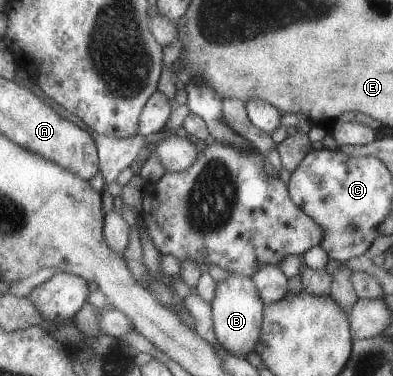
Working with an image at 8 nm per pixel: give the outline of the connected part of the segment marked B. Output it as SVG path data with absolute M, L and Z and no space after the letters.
M229 272L227 279L219 281L215 289L215 299L212 301L212 318L214 332L221 346L247 360L255 352L255 345L261 337L264 306L252 277Z

